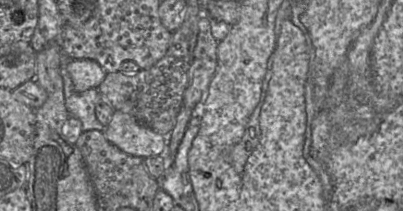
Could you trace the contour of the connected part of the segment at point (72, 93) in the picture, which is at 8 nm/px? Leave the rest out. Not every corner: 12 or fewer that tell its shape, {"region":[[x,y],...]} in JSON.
{"region":[[62,51],[61,76],[65,105],[82,123],[83,131],[107,126],[96,118],[97,88],[74,89]]}

